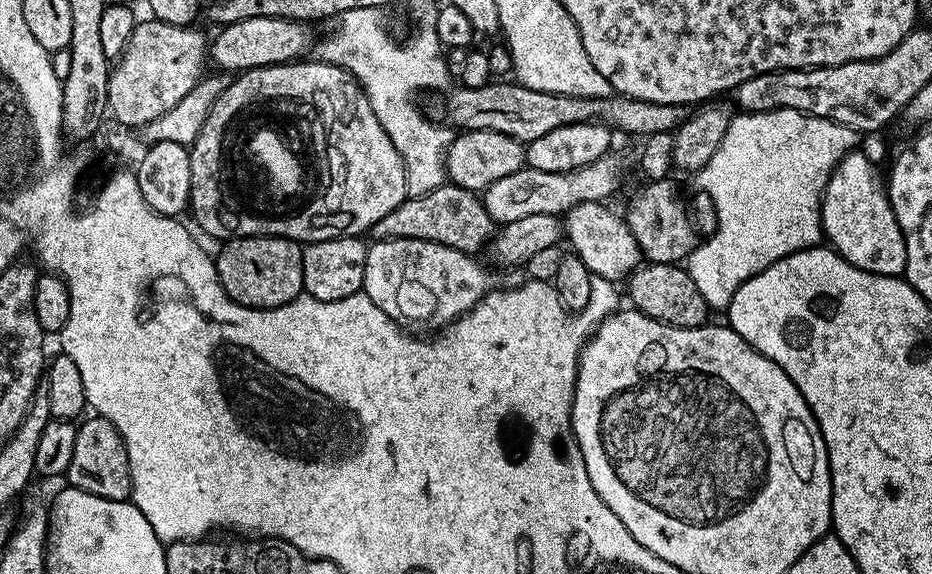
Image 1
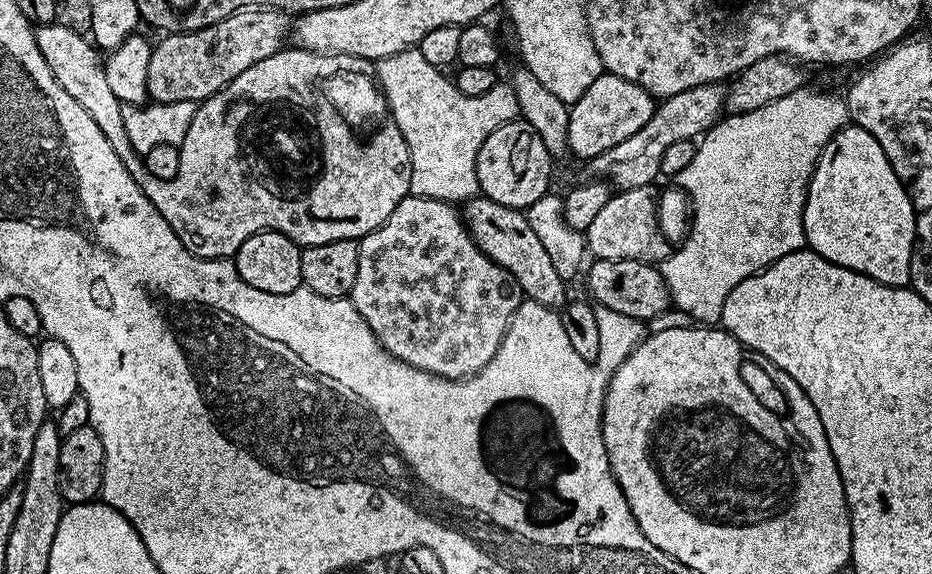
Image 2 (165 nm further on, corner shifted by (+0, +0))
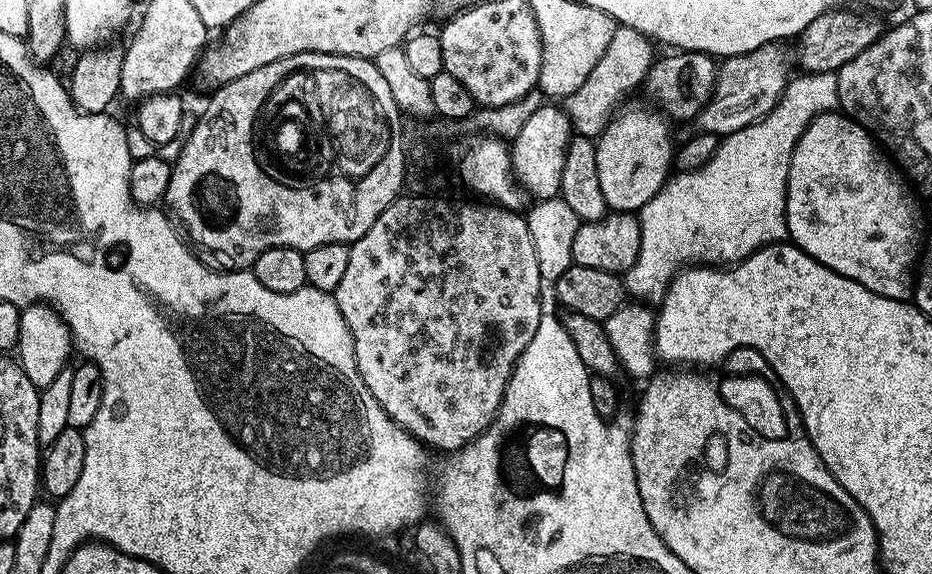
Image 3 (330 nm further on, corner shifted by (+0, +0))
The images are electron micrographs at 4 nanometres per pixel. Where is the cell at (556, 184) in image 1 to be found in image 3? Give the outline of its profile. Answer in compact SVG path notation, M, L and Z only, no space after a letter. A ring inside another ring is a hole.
M777 42L758 46L758 50L750 50L737 56L723 57L718 64L712 96L698 117L699 131L723 138L770 114L770 110L780 101L790 79L788 52L784 48L787 47Z

